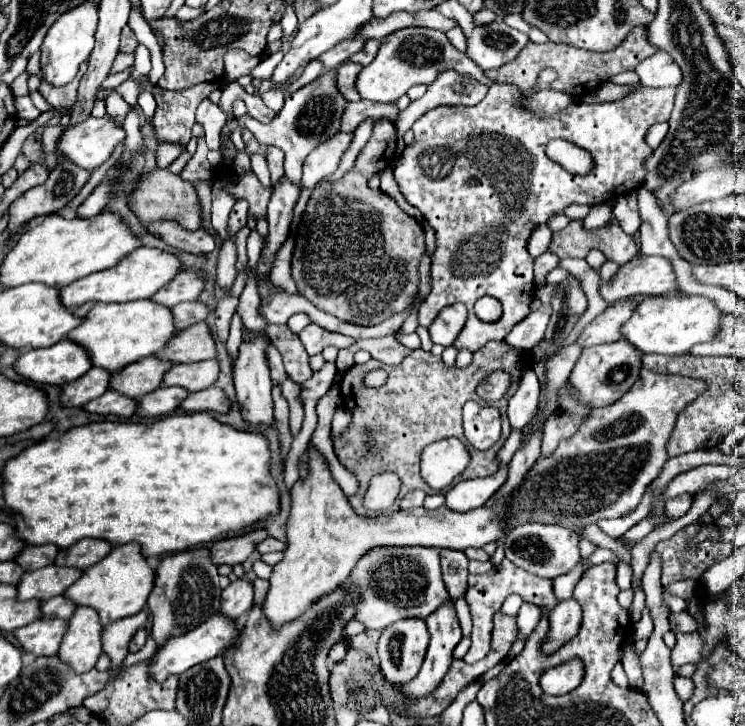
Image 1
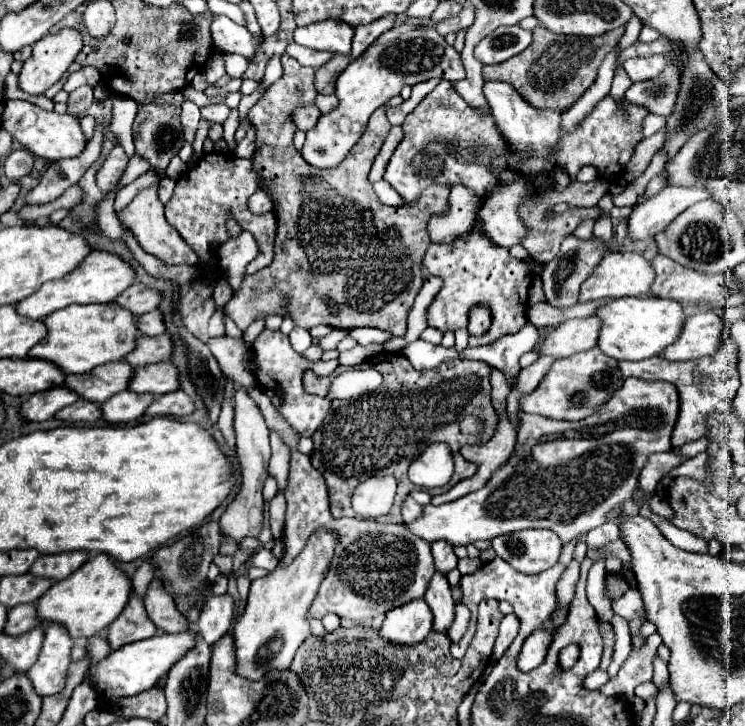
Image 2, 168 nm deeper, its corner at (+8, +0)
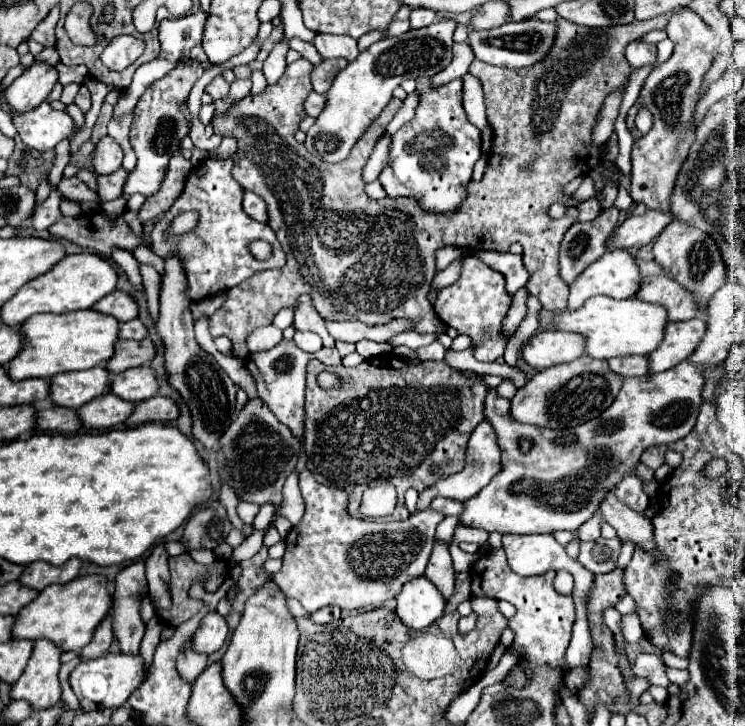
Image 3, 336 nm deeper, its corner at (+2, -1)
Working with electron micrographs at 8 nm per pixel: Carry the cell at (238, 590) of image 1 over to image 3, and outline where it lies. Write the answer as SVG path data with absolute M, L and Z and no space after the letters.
M217 611L207 613L199 625L199 629L195 631L191 643L193 643L193 651L197 653L205 653L205 655L213 655L215 651L219 651L225 643L227 637L227 621L223 615L219 615Z

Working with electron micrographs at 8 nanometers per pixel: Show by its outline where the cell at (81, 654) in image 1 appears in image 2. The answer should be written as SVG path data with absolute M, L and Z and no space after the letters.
M49 624L37 662L27 672L37 694L53 696L65 688L75 640L61 624Z

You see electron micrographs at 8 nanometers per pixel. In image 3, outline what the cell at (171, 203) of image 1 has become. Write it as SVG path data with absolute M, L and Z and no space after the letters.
M101 137L101 141L95 145L91 153L91 163L97 175L109 175L121 167L123 161L123 151L121 147L109 137Z

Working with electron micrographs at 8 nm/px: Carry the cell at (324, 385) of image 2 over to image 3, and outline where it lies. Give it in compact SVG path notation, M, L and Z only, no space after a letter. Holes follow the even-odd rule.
M391 353L371 357L355 369L311 361L307 365L303 421L307 469L319 483L333 483L349 493L349 515L353 517L359 517L357 507L365 485L373 479L389 479L397 487L397 507L389 521L403 521L409 517L403 503L409 487L423 491L437 479L463 471L467 441L471 431L483 421L485 395L487 387L483 387L481 377L467 379L445 361L425 361L421 367L407 367ZM329 369L345 379L343 389L325 391L317 385L317 373ZM431 467L439 471L433 473Z

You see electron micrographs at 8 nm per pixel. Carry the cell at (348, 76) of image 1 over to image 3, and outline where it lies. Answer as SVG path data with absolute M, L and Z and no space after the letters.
M327 59L321 61L319 65L313 67L311 71L311 85L313 91L317 93L327 93L327 87L331 87L331 79L337 75L337 71L341 71L347 65L345 59Z

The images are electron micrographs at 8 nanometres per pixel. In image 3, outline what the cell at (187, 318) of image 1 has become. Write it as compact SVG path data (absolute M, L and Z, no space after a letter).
M139 319L119 325L119 339L137 339L139 341L143 337L147 337L147 329L143 327L143 323Z

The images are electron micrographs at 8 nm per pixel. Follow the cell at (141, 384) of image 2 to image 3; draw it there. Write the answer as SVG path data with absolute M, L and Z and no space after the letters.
M143 365L143 367L135 367L135 369L127 369L123 373L117 373L117 375L113 375L107 391L113 395L119 395L121 399L127 399L131 403L149 399L157 393L155 371L149 365Z

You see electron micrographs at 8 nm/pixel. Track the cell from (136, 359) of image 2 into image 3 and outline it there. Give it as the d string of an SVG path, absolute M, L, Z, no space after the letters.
M149 339L141 341L117 341L115 355L107 359L105 367L109 373L123 373L131 367L147 365L155 357L155 345Z

